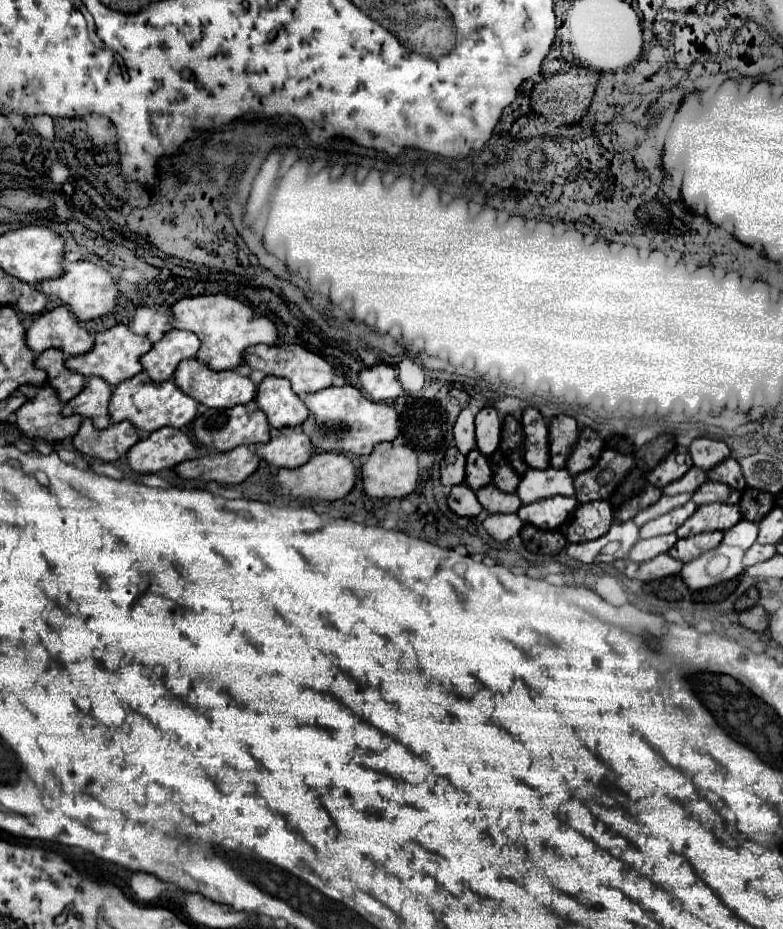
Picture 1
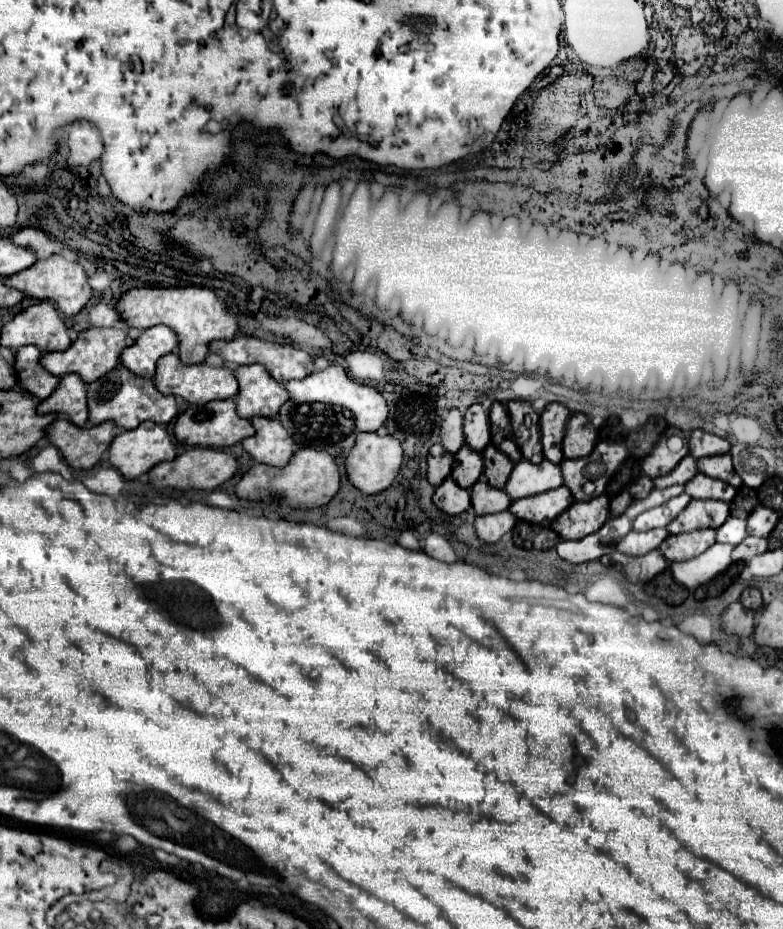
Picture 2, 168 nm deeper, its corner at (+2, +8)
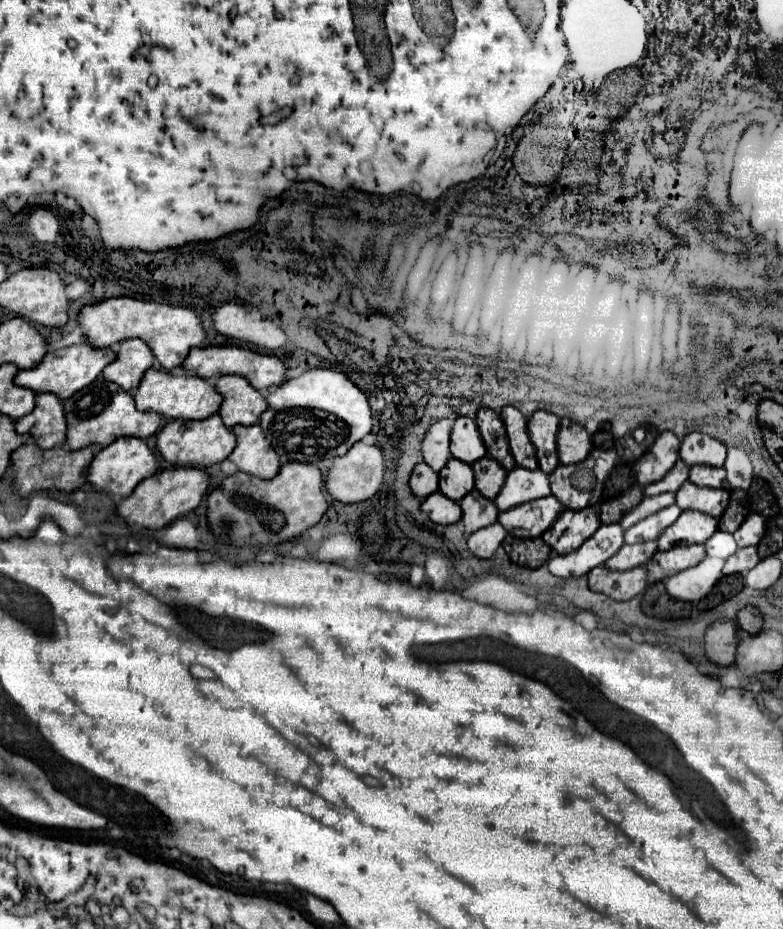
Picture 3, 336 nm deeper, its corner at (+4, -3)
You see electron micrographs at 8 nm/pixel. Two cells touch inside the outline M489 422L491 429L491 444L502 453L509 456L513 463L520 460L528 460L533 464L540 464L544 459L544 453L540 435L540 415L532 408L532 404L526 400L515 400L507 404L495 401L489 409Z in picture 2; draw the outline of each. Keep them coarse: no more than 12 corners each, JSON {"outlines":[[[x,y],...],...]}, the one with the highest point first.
{"outlines":[[[526,400],[507,402],[523,459],[540,464],[540,415]],[[505,403],[489,409],[491,444],[513,463],[523,460]]]}

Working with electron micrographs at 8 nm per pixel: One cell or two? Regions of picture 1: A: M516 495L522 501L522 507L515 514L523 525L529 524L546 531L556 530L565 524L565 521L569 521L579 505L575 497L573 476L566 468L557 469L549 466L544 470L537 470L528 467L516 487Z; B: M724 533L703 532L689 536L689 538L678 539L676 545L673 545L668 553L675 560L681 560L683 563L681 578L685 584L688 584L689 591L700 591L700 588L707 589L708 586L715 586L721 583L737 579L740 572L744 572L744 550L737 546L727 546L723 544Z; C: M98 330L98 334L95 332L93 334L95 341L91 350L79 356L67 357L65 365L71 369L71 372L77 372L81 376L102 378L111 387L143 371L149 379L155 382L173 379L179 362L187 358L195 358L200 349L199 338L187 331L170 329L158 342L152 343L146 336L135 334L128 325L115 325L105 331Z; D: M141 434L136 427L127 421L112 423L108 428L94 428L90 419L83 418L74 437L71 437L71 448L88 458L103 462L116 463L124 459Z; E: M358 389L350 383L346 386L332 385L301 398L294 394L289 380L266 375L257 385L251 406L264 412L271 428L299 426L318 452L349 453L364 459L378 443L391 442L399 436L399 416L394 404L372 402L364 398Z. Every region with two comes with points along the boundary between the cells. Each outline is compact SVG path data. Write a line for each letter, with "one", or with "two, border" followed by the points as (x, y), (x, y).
A: two, border (574, 496), (552, 495), (522, 505)
B: two, border (722, 543), (720, 542), (710, 550), (704, 551), (699, 556), (683, 564)
C: two, border (152, 343), (139, 360), (143, 370)
D: one
E: two, border (302, 398), (307, 409), (307, 415), (299, 425)

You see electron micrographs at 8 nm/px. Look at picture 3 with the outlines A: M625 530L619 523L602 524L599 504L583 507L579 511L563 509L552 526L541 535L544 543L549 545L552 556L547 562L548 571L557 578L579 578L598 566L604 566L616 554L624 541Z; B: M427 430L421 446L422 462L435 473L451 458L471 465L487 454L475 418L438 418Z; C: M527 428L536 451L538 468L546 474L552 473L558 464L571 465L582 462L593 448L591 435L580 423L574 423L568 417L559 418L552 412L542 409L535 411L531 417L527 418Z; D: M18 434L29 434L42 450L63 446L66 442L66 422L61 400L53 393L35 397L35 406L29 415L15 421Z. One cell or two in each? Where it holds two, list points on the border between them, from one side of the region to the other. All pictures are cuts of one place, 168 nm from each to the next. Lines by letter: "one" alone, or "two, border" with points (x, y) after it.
A: two, border (603, 524), (574, 550), (564, 554), (552, 554)
B: two, border (454, 421), (449, 433), (448, 447), (451, 457)
C: two, border (561, 418), (555, 439), (559, 463)
D: one

